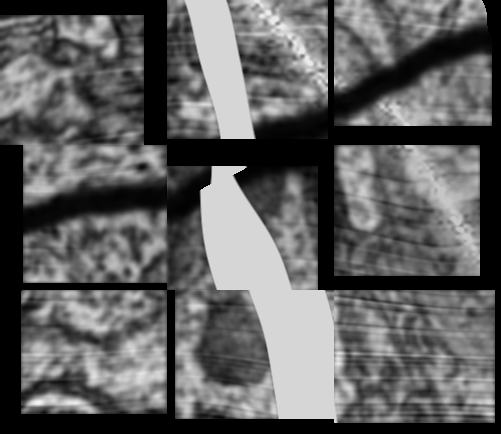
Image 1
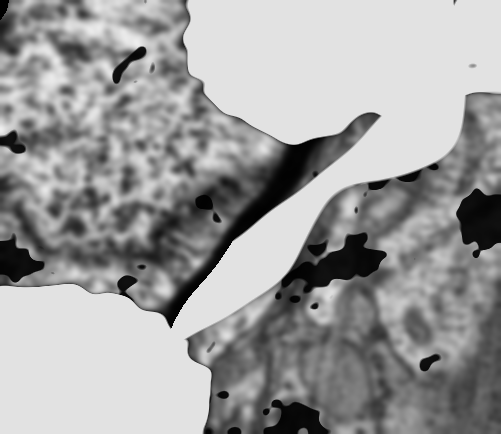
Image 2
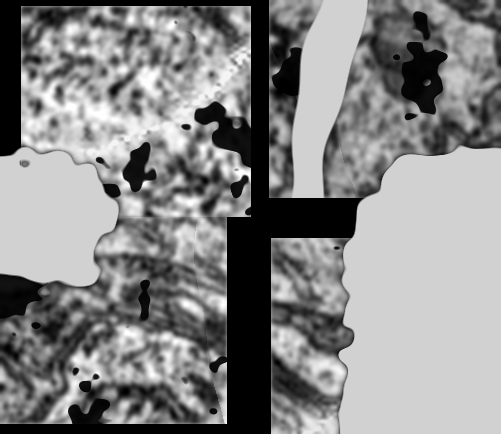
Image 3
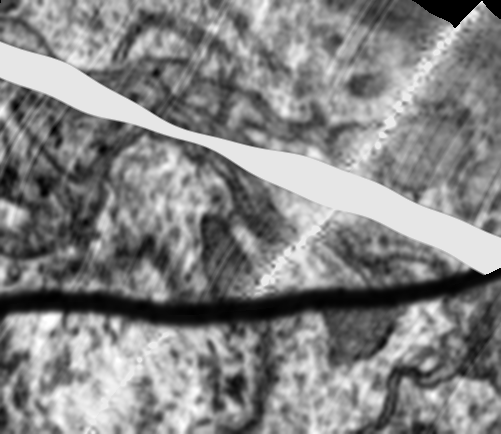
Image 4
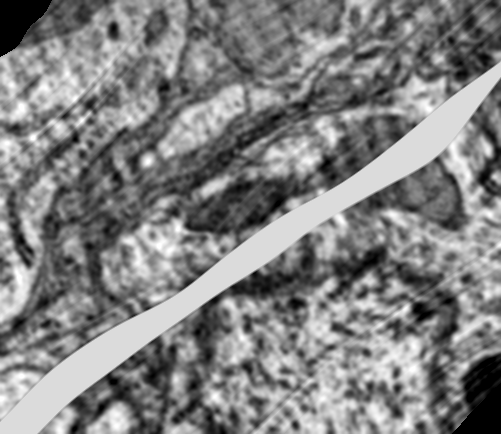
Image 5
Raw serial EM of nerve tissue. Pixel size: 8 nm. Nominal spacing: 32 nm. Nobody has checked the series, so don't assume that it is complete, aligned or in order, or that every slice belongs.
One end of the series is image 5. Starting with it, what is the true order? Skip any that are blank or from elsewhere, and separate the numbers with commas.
5, 4, 2, 1, 3

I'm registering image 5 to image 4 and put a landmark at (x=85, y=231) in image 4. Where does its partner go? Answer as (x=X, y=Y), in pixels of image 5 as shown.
(x=164, y=359)

